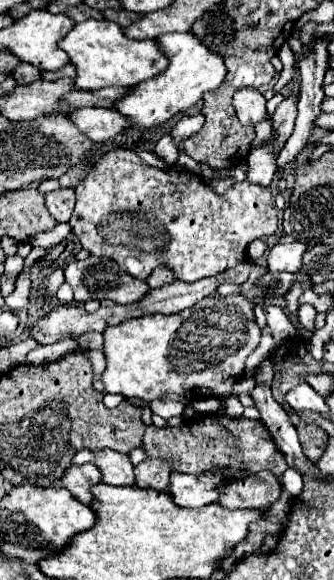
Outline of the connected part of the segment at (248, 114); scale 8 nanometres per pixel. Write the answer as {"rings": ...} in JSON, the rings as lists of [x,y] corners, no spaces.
{"rings":[[[251,86],[237,90],[235,96],[233,96],[235,114],[237,114],[237,118],[243,126],[255,126],[257,122],[261,122],[267,114],[265,104],[267,102],[265,102],[263,94],[257,88],[251,88]]]}

